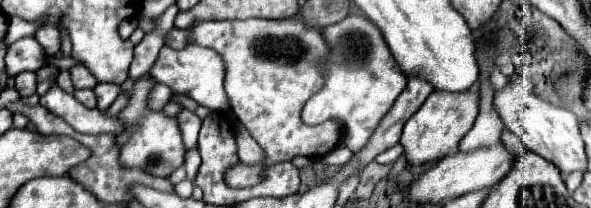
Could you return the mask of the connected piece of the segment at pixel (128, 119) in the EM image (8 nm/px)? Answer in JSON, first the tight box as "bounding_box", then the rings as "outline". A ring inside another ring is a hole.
{"bounding_box":[119,77,185,177],"outline":[[[151,77],[135,81],[135,89],[131,93],[131,107],[127,105],[119,117],[125,117],[125,125],[133,127],[137,125],[137,131],[131,135],[131,139],[121,147],[121,165],[139,167],[155,177],[169,177],[185,159],[185,147],[181,141],[181,131],[175,117],[167,117],[163,111],[149,111],[147,107],[147,95],[155,81]]]}

